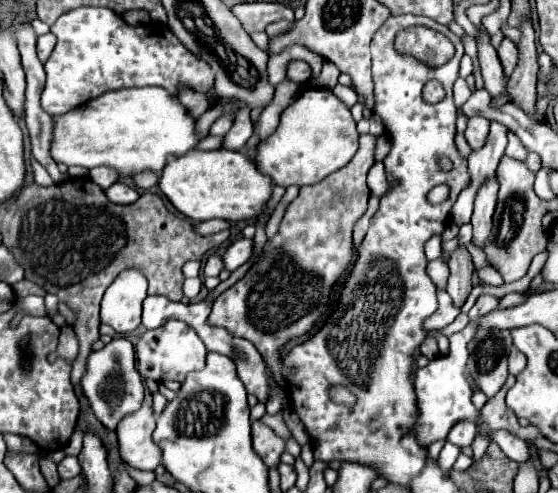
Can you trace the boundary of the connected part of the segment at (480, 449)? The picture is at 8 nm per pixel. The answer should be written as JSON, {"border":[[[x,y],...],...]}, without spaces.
{"border":[[[478,428],[478,436],[474,438],[474,444],[472,444],[472,462],[474,462],[474,464],[484,456],[488,444],[490,444],[490,440],[486,442],[486,434]]]}

